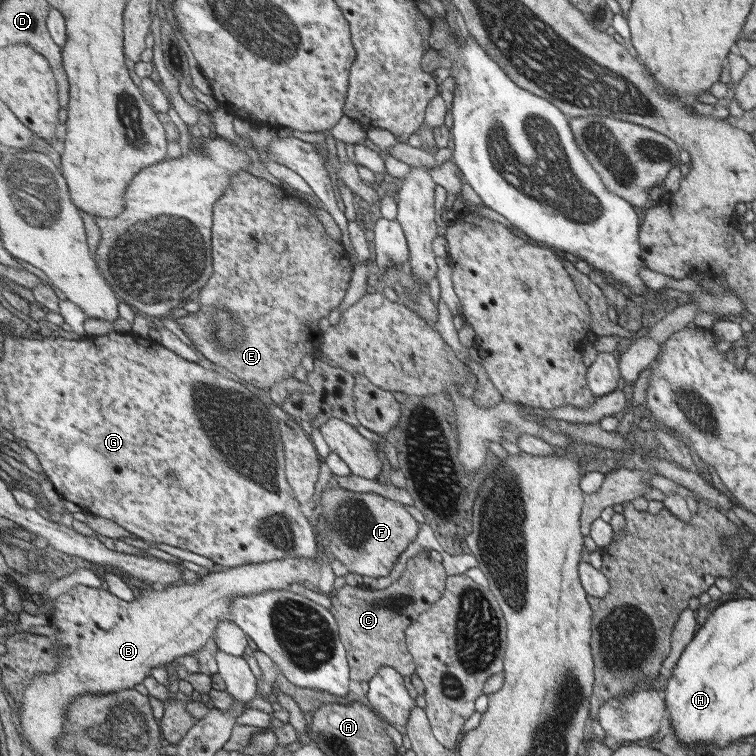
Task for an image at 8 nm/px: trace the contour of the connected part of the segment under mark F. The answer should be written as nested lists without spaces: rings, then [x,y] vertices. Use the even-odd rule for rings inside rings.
[[[321,488],[316,517],[324,520],[328,552],[354,577],[386,577],[397,566],[403,550],[417,534],[417,522],[411,518],[401,503],[393,502],[373,492],[350,492],[343,488]]]

